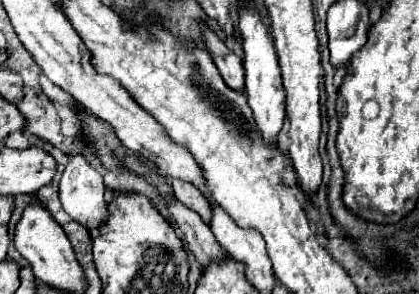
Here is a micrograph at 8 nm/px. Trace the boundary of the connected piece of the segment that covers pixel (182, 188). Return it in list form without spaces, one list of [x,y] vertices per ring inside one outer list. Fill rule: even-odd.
[[[172,179],[172,189],[174,189],[174,195],[190,209],[198,211],[200,217],[204,219],[204,223],[210,223],[212,219],[212,203],[210,199],[206,199],[206,195],[194,187],[192,183],[186,183],[182,179]]]

